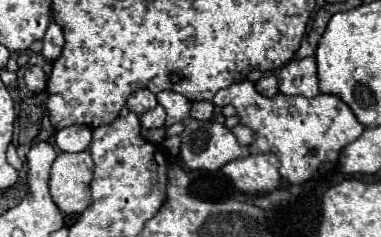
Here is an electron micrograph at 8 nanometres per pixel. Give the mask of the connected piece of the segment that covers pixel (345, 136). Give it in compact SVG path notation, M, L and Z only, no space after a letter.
M251 81L233 83L227 89L217 91L215 105L233 105L241 123L251 127L257 135L249 153L273 153L281 161L281 177L291 183L305 183L311 177L321 177L335 169L339 151L349 145L365 129L353 111L335 95L317 95L317 97L287 97L277 93L275 97L263 97L255 91Z

